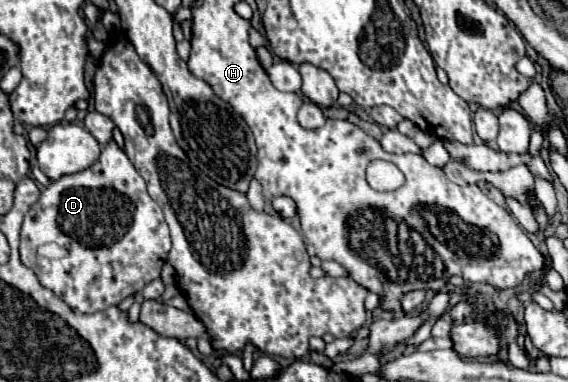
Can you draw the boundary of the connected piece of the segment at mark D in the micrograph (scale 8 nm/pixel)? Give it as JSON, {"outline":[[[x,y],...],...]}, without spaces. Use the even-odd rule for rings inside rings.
{"outline":[[[114,140],[102,146],[100,158],[86,170],[62,176],[42,192],[40,200],[24,216],[20,230],[20,258],[34,270],[40,284],[60,296],[72,310],[98,312],[112,304],[120,304],[124,298],[134,296],[150,280],[160,278],[162,264],[170,252],[170,232],[164,222],[162,208],[148,196],[144,178],[136,172],[124,150]],[[56,244],[66,248],[68,256],[50,258],[42,252],[44,246]]]}

